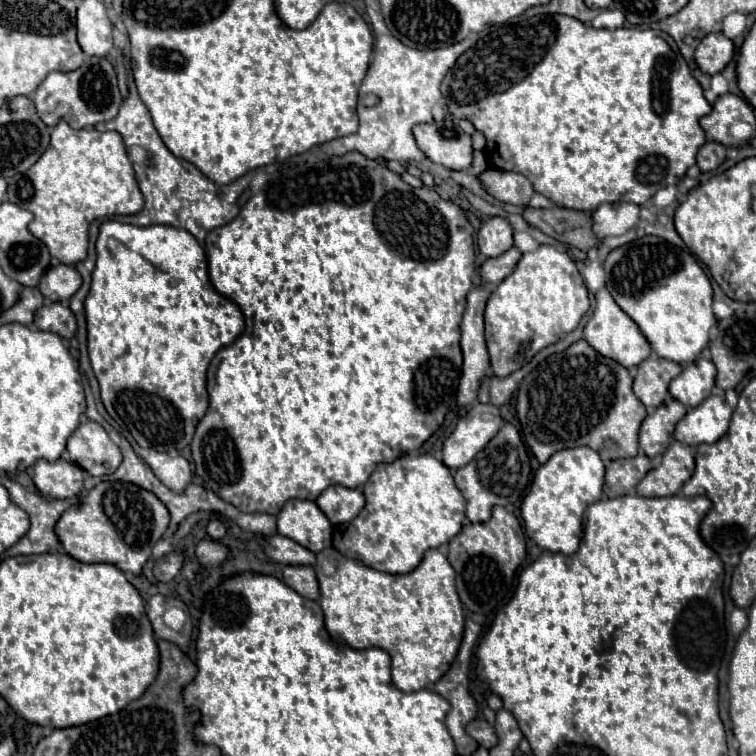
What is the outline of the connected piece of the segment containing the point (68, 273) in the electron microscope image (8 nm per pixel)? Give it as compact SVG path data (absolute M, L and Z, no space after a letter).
M56 263L44 273L38 289L48 301L68 301L80 289L80 285L82 277L76 267Z

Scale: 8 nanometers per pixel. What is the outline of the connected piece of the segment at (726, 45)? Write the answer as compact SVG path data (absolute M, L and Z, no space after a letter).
M722 33L706 35L700 47L696 49L696 63L708 75L720 73L732 61L732 57L734 57L734 43Z

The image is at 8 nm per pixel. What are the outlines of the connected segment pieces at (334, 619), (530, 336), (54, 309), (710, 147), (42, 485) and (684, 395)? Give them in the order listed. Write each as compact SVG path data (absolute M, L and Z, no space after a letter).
M324 549L318 553L314 565L320 583L320 607L324 611L326 629L334 643L348 645L352 649L380 647L392 657L392 681L404 691L420 691L432 687L452 665L464 635L464 607L454 587L454 571L448 559L438 549L428 549L422 563L406 575L390 575L376 571L358 559L344 557L336 549Z
M540 245L532 253L524 253L522 259L518 261L516 269L512 275L508 275L490 295L486 303L486 345L488 345L488 355L490 355L490 367L496 377L508 377L510 373L518 371L524 367L540 349L558 343L564 339L568 333L572 333L582 317L590 309L590 297L588 289L584 285L584 279L580 271L576 269L576 263L564 253L558 251L552 245Z
M46 303L34 315L34 325L42 331L58 333L64 339L72 339L76 335L76 319L68 305L64 303Z
M708 141L700 147L698 151L698 167L700 171L714 171L726 157L726 147L716 143L716 141Z
M58 459L54 463L50 461L36 461L34 465L34 483L38 487L38 491L46 497L52 497L52 499L68 499L68 497L74 497L82 491L84 487L84 471L76 465L76 463L70 463L66 459Z
M698 359L684 367L684 371L672 379L670 395L686 407L700 405L712 391L716 381L716 367L712 361Z

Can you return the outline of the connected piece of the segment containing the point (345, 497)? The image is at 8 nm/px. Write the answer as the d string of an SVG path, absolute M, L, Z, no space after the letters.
M332 485L316 499L316 505L324 511L330 523L348 523L362 511L364 495L362 489Z

